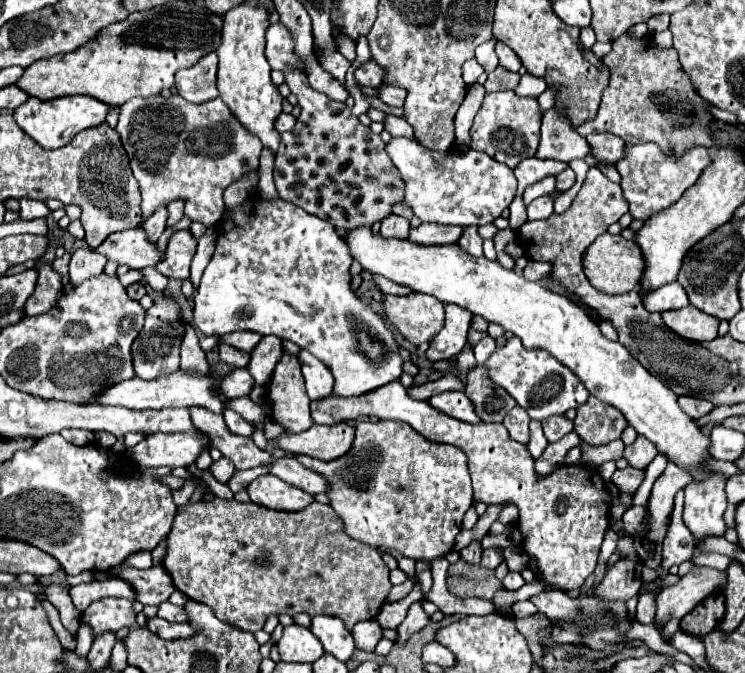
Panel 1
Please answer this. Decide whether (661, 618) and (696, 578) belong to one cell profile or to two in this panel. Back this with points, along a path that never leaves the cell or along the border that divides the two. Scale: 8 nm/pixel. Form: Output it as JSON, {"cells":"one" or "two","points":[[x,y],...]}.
{"cells":"one","points":[[676,598]]}

